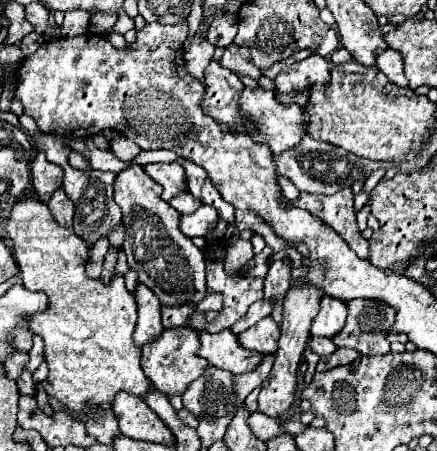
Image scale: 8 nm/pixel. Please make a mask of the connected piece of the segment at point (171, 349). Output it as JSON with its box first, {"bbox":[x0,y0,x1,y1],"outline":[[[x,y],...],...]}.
{"bbox":[141,328,207,396],"outline":[[[171,328],[171,330],[163,330],[161,340],[155,340],[153,344],[147,344],[143,350],[143,358],[141,358],[141,368],[145,372],[145,376],[149,378],[149,382],[163,394],[167,396],[181,396],[187,386],[197,380],[199,376],[203,376],[203,370],[207,368],[207,360],[205,358],[197,358],[197,330],[193,328]]]}

